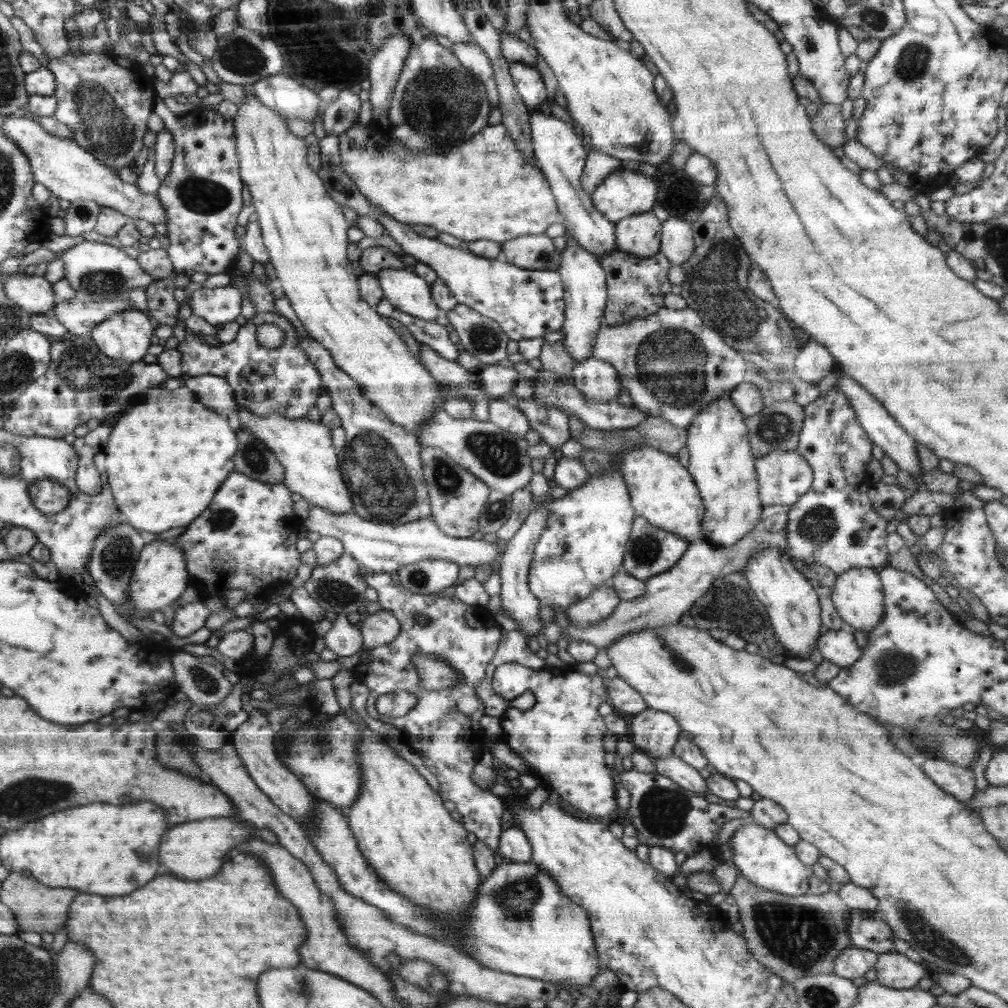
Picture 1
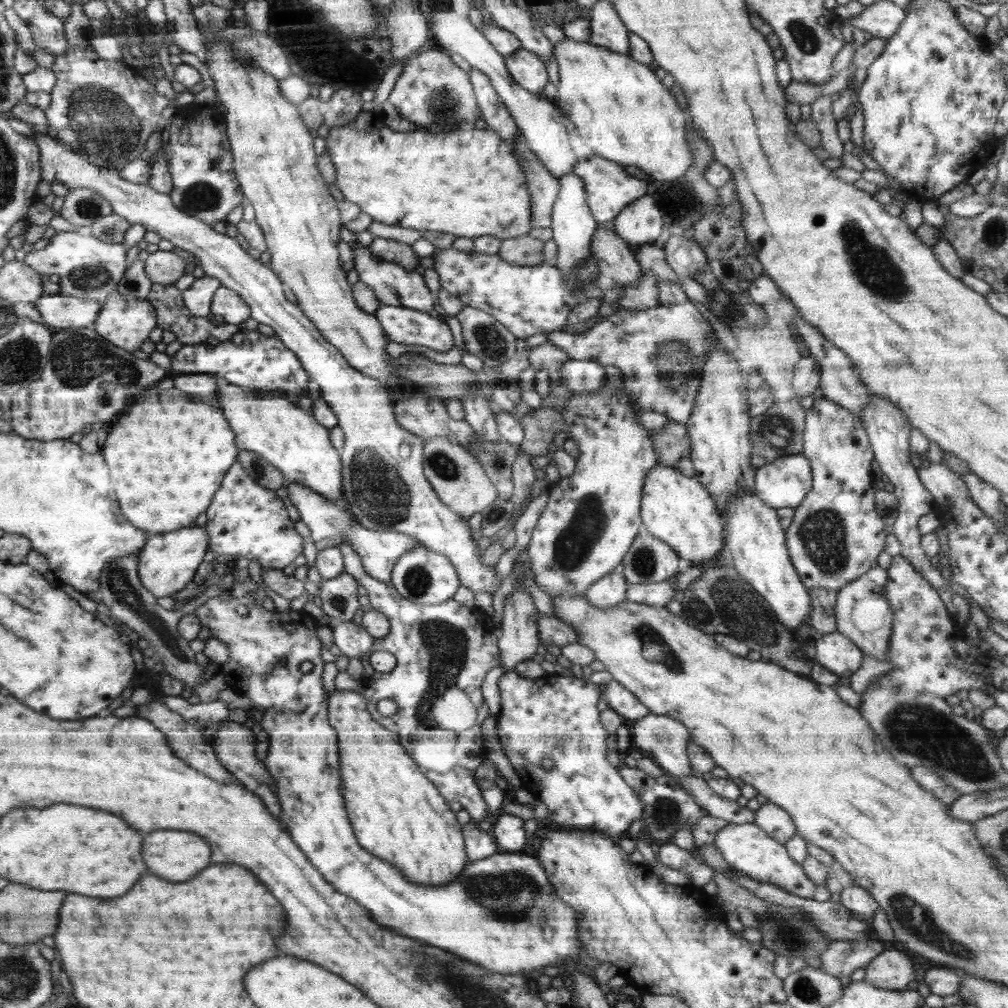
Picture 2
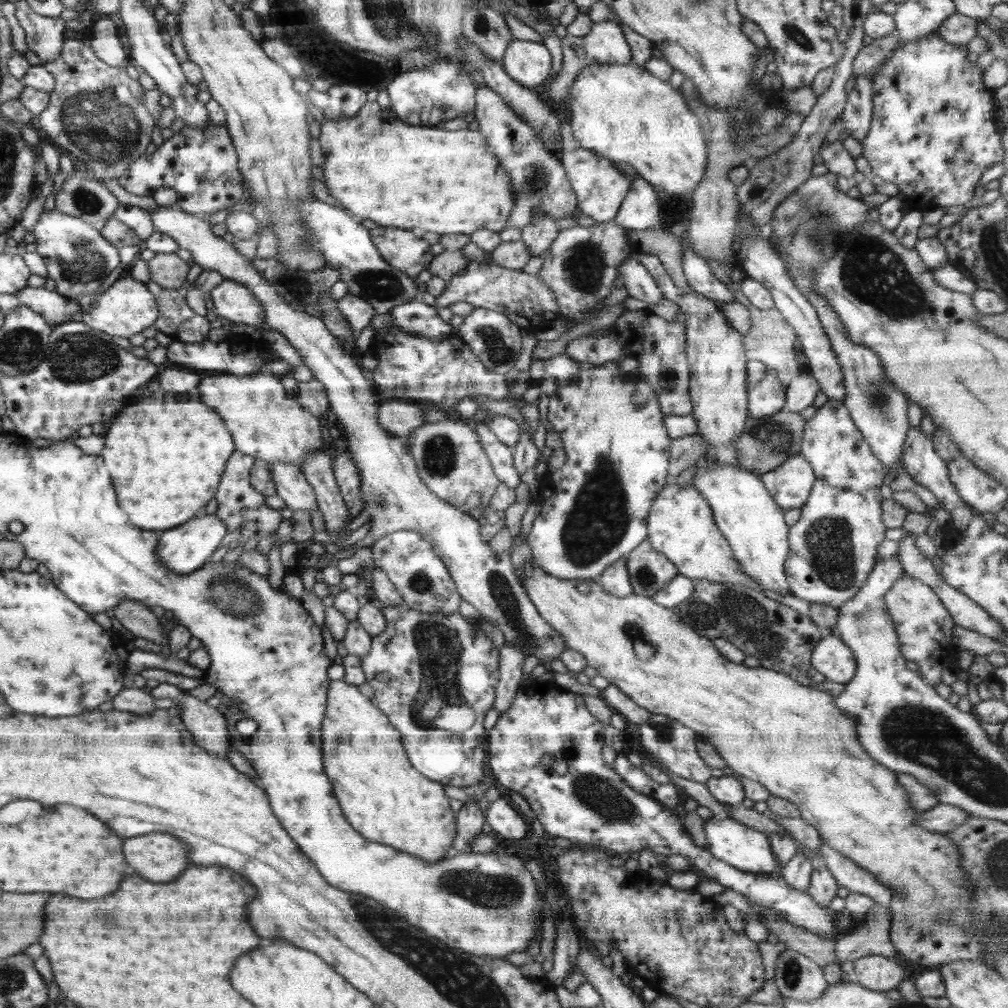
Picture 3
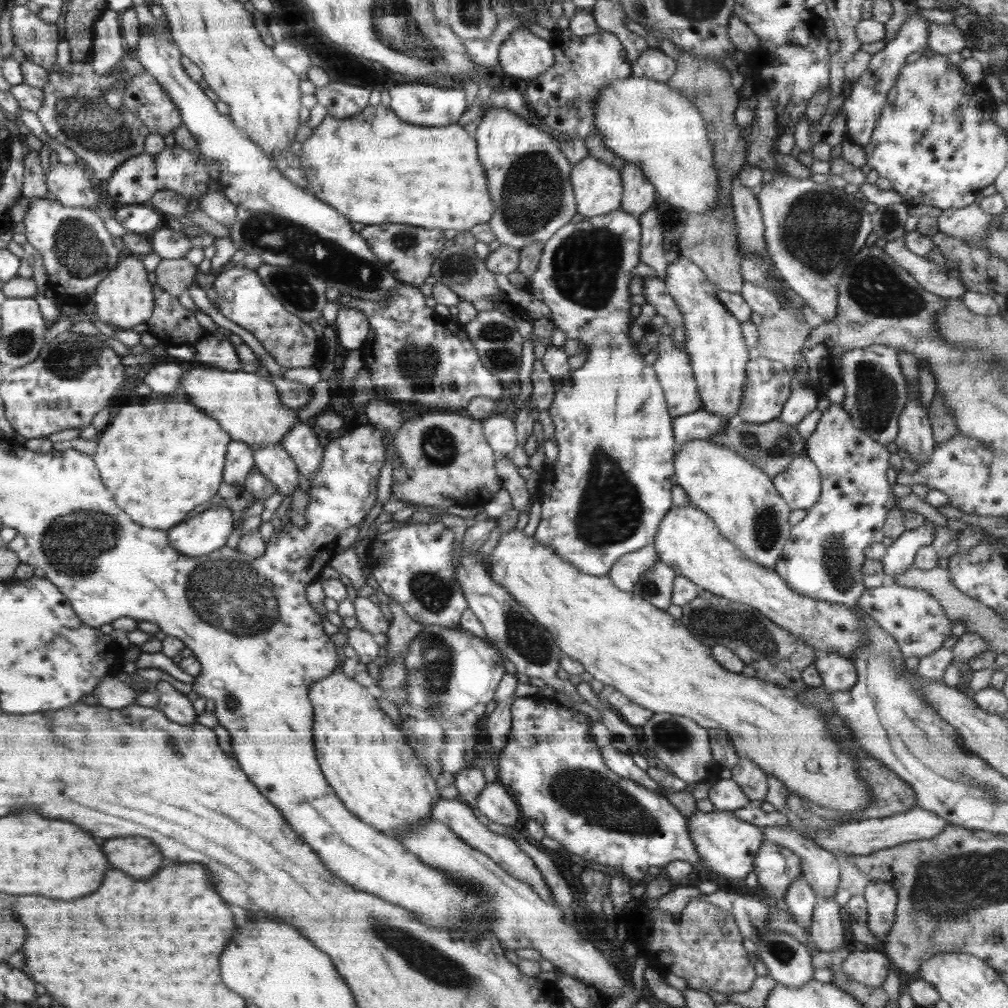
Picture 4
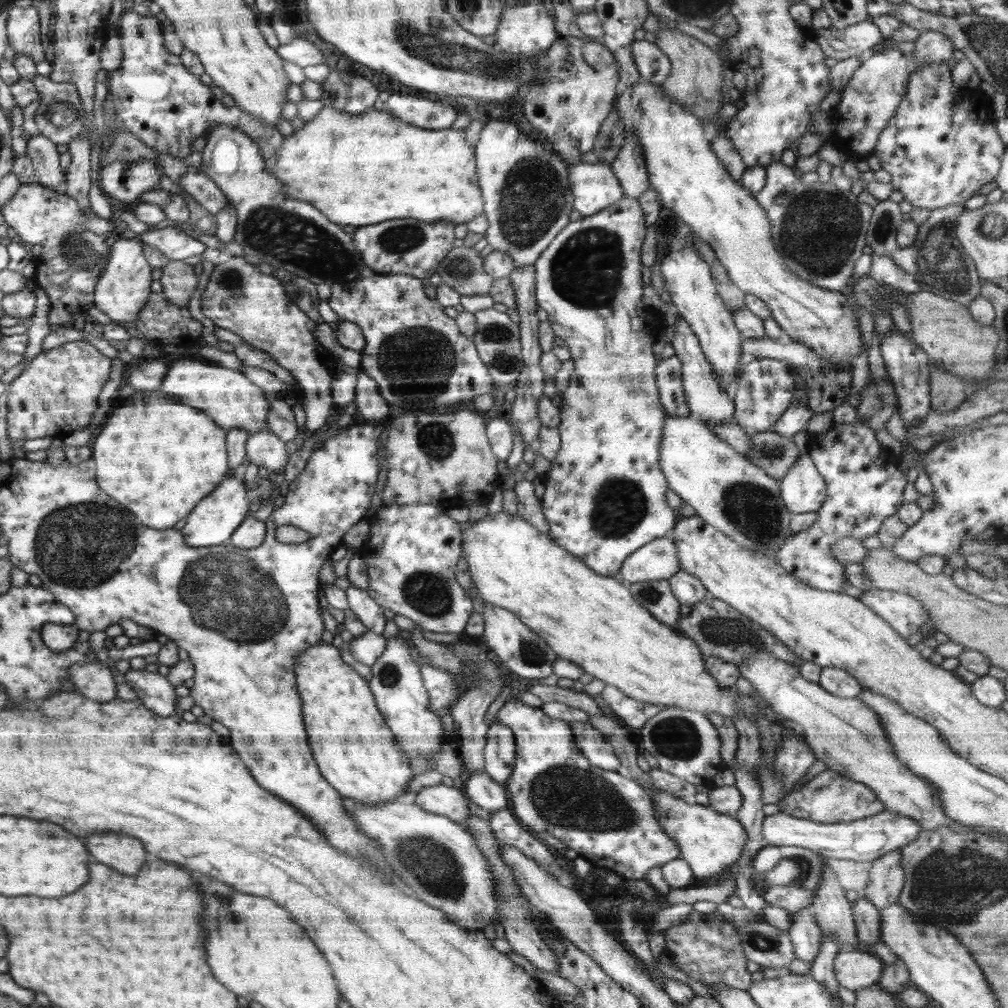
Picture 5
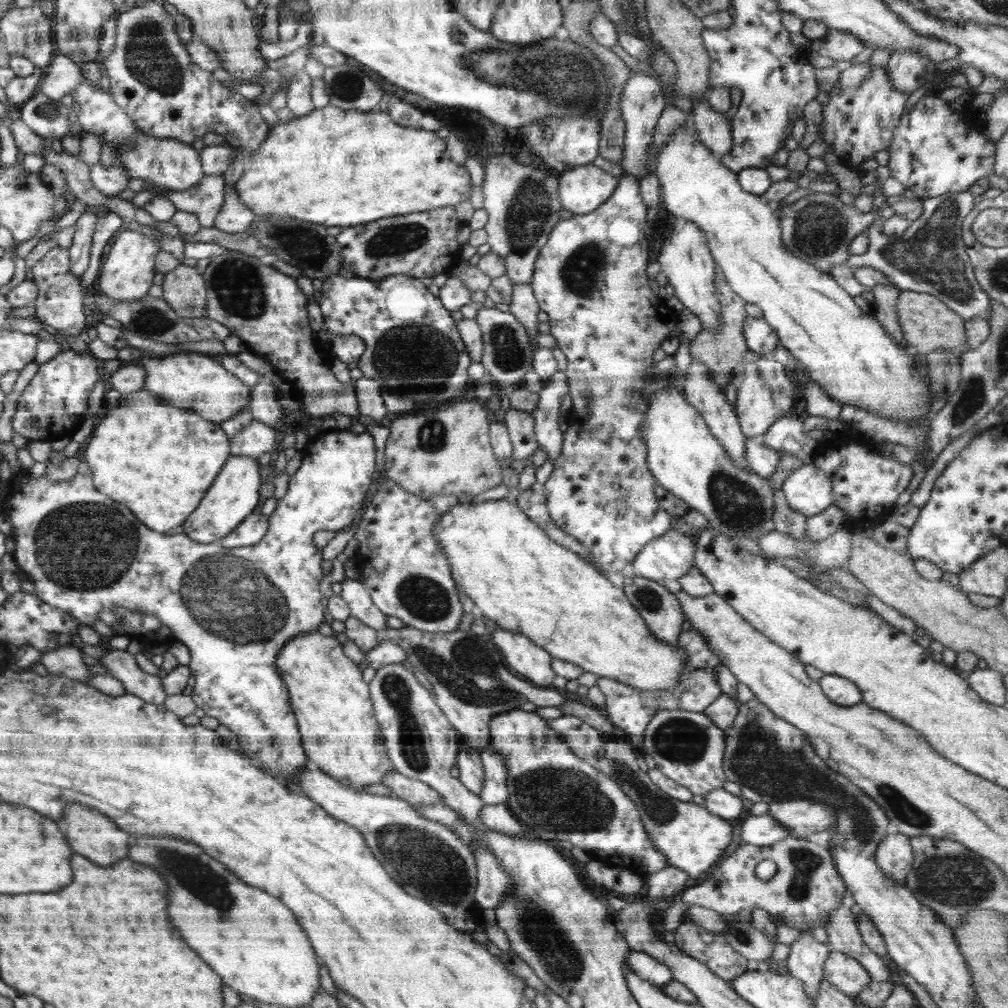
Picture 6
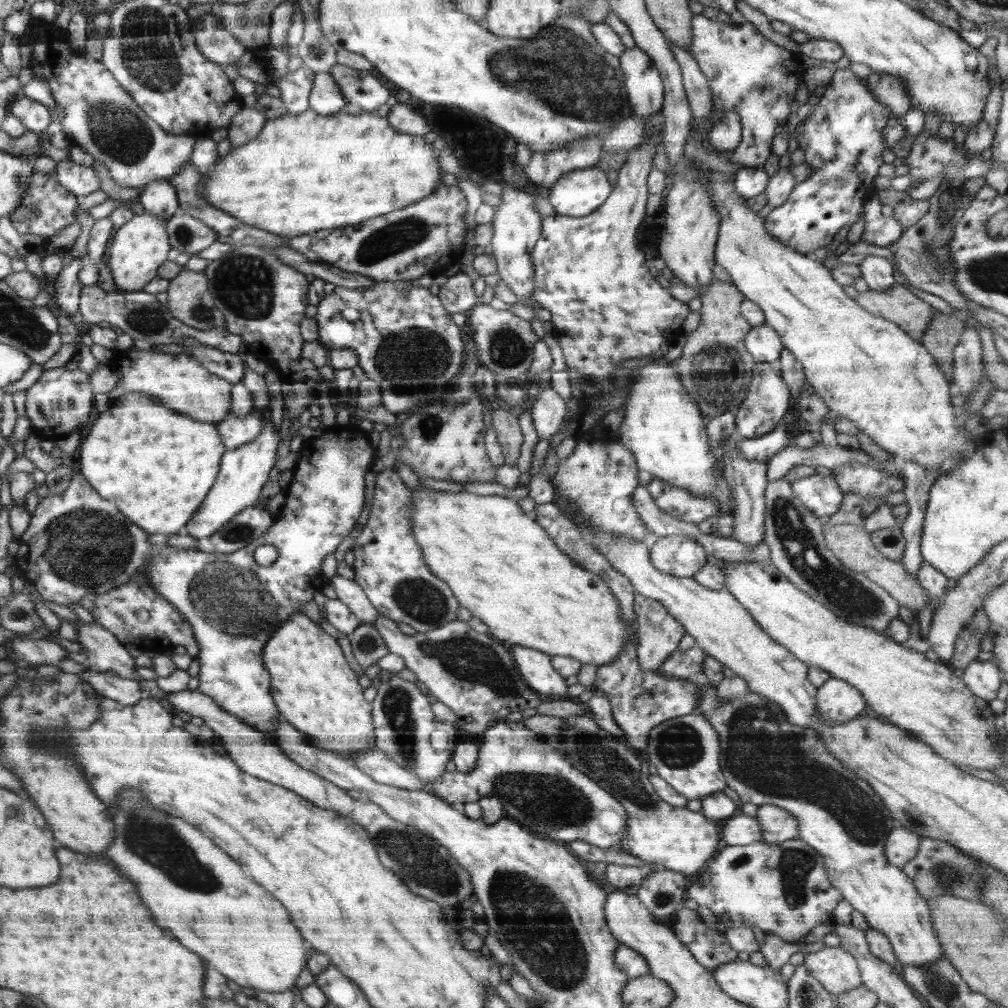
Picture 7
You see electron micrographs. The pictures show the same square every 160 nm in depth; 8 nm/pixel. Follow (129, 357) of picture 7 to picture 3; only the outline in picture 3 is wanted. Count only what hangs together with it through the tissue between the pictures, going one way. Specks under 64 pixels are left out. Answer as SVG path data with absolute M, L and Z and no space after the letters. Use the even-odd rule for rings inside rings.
M222 373L200 380L200 400L225 421L236 450L269 463L291 462L303 466L304 457L322 451L320 418L307 412L287 393L278 377L256 373L238 377Z

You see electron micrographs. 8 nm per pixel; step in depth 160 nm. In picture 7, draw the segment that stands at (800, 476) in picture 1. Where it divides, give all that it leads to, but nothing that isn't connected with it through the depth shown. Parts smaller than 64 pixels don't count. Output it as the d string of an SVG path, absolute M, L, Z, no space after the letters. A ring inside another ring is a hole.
M816 473L791 482L794 496L818 518L830 517L839 512L845 497L835 478Z

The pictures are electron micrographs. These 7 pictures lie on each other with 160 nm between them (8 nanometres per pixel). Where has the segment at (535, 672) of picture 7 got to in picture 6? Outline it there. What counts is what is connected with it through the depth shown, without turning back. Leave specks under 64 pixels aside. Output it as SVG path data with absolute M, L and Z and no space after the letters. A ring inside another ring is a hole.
M497 627L491 634L492 642L500 649L506 663L533 684L552 687L556 673L552 670L553 657L545 648L526 640L527 636Z

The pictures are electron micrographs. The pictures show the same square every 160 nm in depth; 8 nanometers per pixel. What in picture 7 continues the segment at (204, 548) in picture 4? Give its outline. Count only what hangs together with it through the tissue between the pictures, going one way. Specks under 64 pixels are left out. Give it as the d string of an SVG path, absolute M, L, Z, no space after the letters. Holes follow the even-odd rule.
M266 422L258 439L244 444L242 447L227 451L221 459L221 475L213 484L207 498L198 508L196 515L186 524L188 534L195 539L209 538L216 532L222 530L241 511L254 507L260 492L268 482L268 472L272 470L276 462L276 448L278 448L278 431L274 429L274 423Z

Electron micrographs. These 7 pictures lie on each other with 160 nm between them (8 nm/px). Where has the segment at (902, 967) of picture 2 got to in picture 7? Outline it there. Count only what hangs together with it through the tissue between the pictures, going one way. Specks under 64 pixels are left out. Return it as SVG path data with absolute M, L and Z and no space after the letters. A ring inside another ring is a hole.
M840 946L824 947L803 958L806 970L812 973L832 996L840 995L862 985L857 960Z

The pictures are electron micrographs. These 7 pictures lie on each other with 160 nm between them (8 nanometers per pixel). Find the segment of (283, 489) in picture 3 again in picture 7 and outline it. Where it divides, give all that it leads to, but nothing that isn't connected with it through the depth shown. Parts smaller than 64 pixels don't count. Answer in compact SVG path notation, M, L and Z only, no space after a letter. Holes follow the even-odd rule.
M230 411L229 415L218 423L218 428L221 429L221 438L226 449L232 451L261 436L262 420L256 418L256 412L238 417Z

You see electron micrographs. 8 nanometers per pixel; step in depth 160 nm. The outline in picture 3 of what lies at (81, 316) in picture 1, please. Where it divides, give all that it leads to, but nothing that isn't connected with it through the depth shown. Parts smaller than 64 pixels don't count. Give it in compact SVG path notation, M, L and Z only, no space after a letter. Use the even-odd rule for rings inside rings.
M27 286L15 292L15 295L21 304L41 314L50 325L77 320L82 314L79 301L70 300L58 291L50 291L42 286L38 288Z

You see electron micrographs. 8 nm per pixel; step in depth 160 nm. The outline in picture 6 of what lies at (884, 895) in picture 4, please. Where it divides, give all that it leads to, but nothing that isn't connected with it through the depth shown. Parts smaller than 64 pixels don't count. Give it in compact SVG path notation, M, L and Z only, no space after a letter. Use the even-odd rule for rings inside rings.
M894 832L887 834L876 849L876 865L896 885L905 885L913 864L912 847L908 835Z

